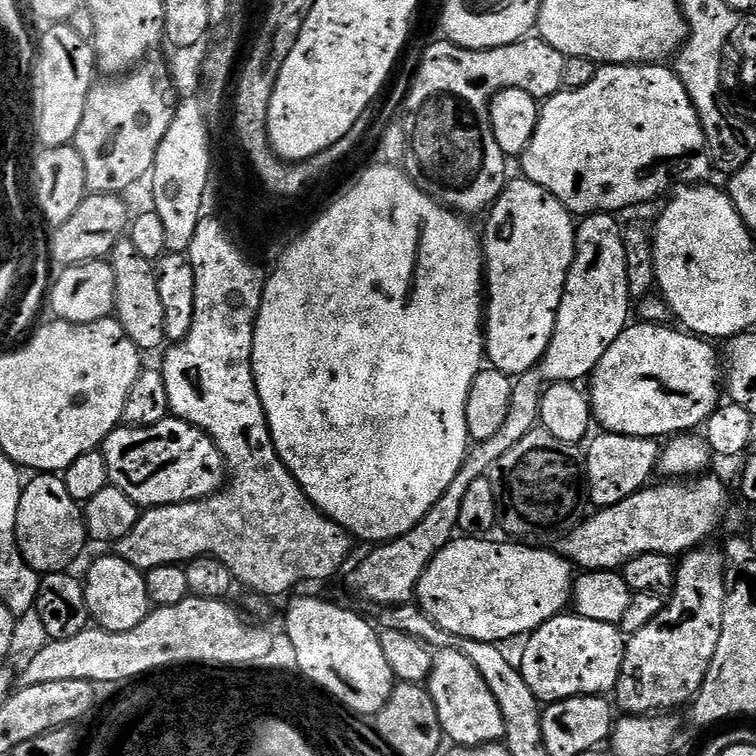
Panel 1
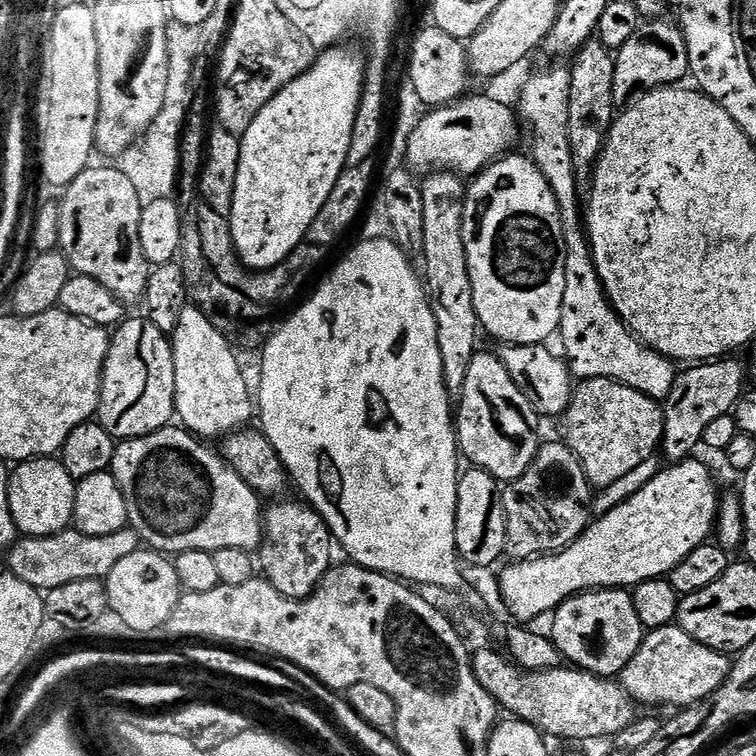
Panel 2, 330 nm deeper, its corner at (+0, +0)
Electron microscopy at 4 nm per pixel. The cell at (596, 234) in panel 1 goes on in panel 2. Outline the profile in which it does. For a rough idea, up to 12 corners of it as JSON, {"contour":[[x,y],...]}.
{"contour":[[647,21],[617,49],[614,102],[689,75],[683,29]]}

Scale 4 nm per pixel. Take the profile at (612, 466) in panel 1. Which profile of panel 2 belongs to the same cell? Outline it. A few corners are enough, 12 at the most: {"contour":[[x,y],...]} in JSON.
{"contour":[[736,358],[696,362],[663,401],[663,459],[689,459],[745,391]]}

